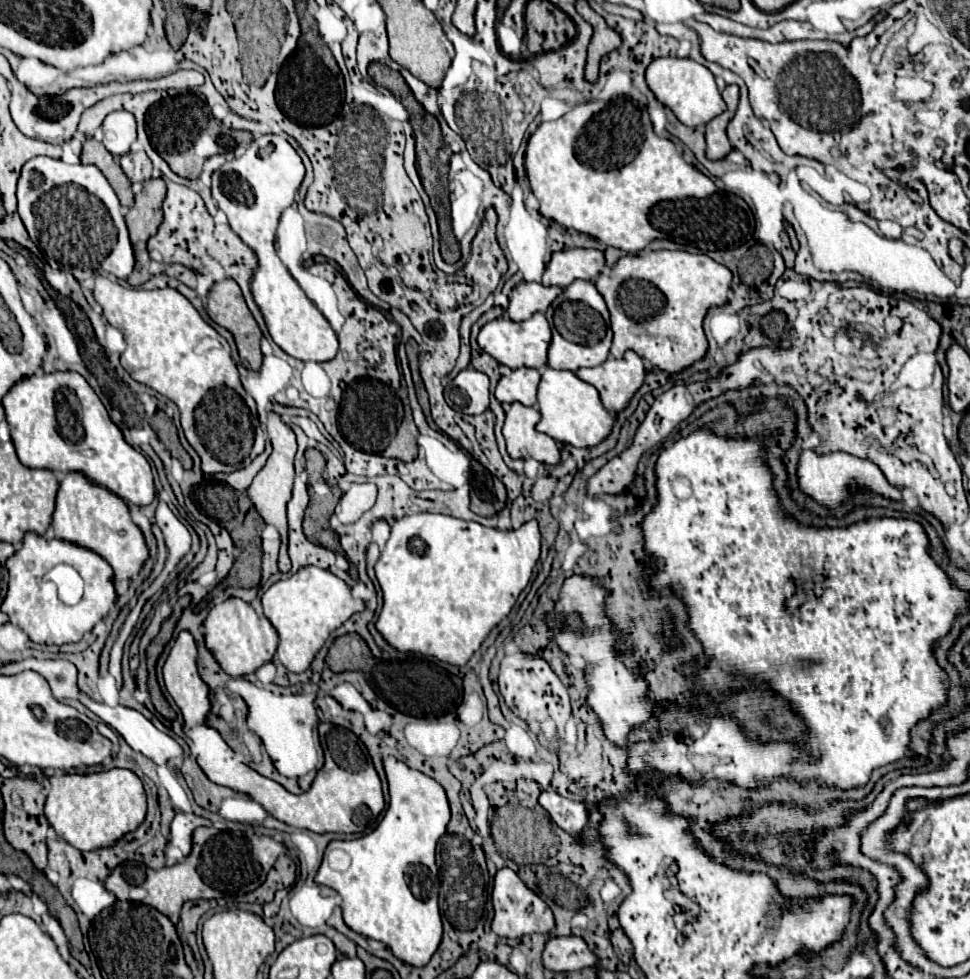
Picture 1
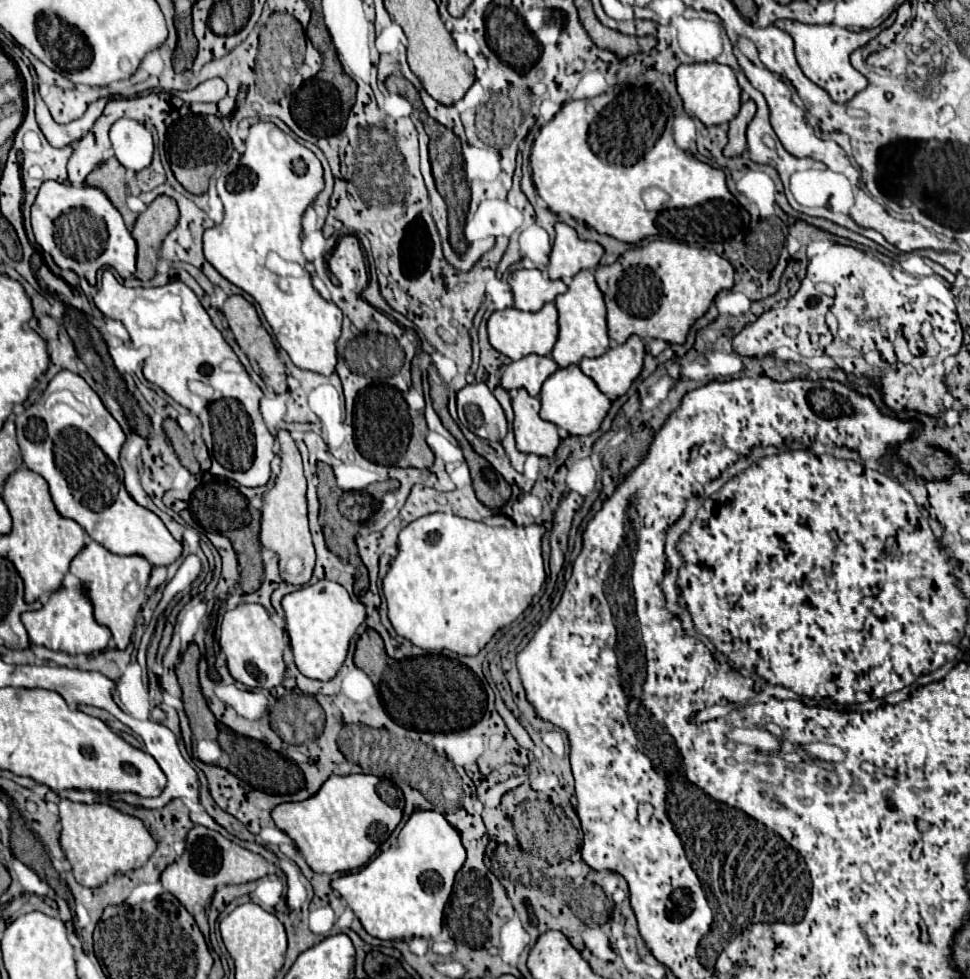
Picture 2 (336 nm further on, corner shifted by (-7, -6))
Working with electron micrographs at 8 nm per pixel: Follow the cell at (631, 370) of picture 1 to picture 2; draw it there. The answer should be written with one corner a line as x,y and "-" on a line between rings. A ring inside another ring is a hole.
633,335
623,345
611,347
605,355
595,359
583,359
579,363
581,371
589,375
601,393
605,393
611,401
625,395
631,383
639,377
643,369
645,347
643,341

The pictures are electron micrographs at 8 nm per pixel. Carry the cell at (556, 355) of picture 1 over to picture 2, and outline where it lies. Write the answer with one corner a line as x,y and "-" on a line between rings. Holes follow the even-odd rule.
579,271
573,277
567,293
555,299
555,307
559,311
559,337
551,357
559,367
577,365
583,357
601,357
605,351
609,351
605,301
591,271

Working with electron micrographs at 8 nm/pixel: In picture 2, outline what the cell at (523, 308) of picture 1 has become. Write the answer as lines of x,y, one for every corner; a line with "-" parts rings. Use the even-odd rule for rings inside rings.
521,269
509,275
509,285
515,295
515,307
519,311
539,311
545,303
555,301
557,295
567,291
563,281
551,281
539,269

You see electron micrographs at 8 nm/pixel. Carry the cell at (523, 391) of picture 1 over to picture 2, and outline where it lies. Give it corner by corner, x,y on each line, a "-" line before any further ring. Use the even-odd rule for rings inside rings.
527,355
519,361
513,361
507,365
507,369
501,375
503,389
527,389
529,395
539,397
543,381
557,371
557,363
551,357
541,355

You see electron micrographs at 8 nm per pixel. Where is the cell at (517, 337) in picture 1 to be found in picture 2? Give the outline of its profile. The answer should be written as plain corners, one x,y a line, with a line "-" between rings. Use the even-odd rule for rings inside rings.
547,303
543,309
539,309
535,313
525,313
515,307
495,311
487,321
487,329
489,329
489,343
499,353
507,355
511,361
517,361
531,353
549,357
553,351
553,345
557,341
557,309
553,303

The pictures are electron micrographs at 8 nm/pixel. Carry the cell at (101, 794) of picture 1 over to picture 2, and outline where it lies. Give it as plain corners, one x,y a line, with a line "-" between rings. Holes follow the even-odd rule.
61,797
55,801
59,805
61,819
59,843
73,865
75,879
85,887
97,887
117,871
127,873
145,865
157,847
141,819
127,815
107,803
73,803

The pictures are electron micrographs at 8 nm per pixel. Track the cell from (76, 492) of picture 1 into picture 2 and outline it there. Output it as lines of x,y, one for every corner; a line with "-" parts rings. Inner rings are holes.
91,541
71,561
71,573
89,585
89,599
93,603
93,613
97,623
111,629
117,649
125,649
129,645
135,627
135,615
139,613
147,597
145,589
151,573
151,563
141,555
111,553
99,543

